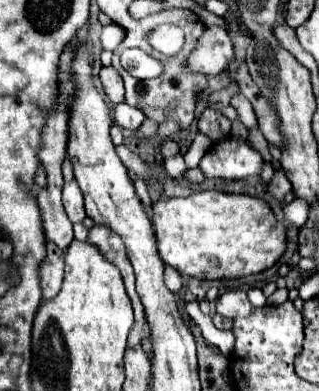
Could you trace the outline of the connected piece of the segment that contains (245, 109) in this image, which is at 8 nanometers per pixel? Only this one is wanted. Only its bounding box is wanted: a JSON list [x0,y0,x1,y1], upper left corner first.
[231,93,258,131]

